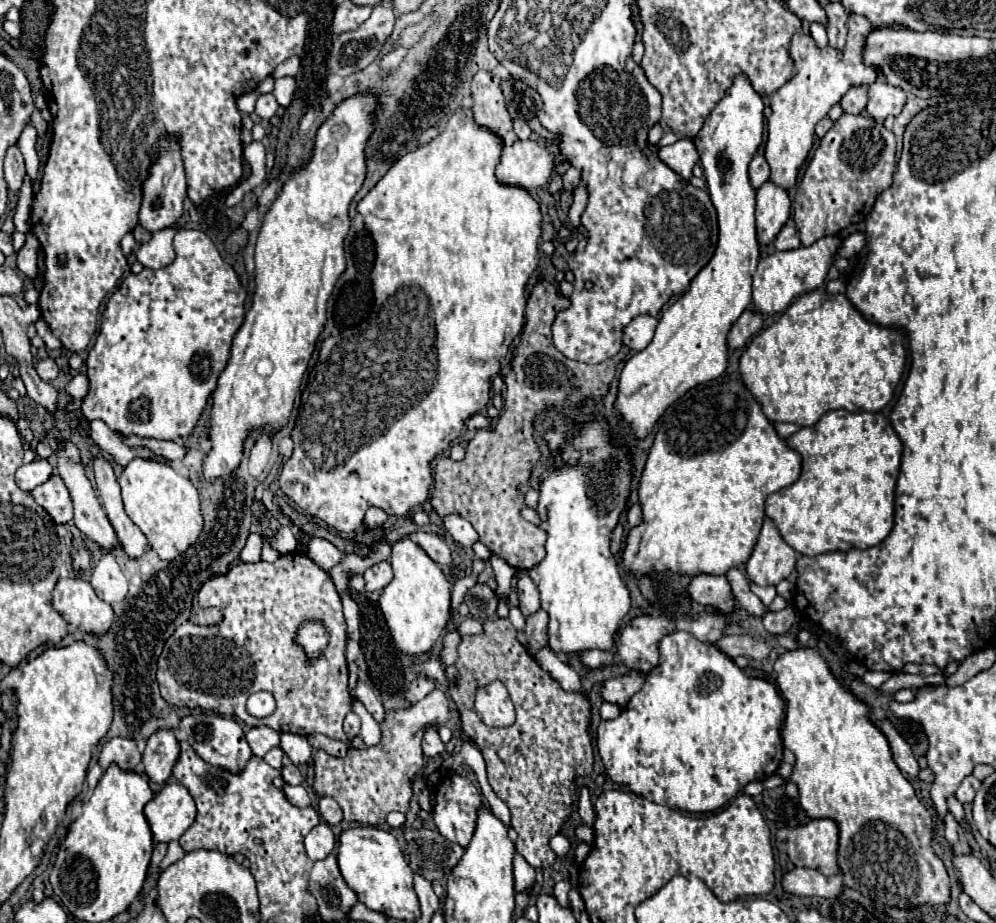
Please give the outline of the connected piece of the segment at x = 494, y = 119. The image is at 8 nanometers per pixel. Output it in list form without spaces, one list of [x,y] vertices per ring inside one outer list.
[[[478,72],[472,80],[472,100],[472,112],[478,126],[484,126],[500,136],[504,146],[518,140],[518,136],[512,132],[512,118],[506,110],[498,78],[494,78],[490,72]]]

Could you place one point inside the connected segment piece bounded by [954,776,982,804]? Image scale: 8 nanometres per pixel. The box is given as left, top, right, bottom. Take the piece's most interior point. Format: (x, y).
(965, 793)

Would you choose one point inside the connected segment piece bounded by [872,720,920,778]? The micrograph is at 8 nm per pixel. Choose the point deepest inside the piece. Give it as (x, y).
(901, 752)

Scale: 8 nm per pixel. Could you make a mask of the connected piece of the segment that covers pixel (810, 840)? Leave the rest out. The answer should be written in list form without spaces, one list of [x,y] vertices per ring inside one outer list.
[[[810,820],[804,826],[781,827],[775,836],[779,851],[790,856],[794,866],[814,868],[824,876],[838,874],[838,826],[836,822]]]

